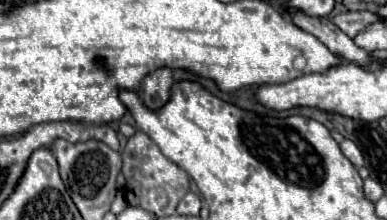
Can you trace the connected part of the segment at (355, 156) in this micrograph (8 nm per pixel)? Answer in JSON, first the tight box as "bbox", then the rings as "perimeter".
{"bbox":[341,140,363,168],"perimeter":[[[343,140],[341,142],[341,152],[353,162],[353,166],[357,166],[357,168],[363,166],[363,154],[361,154],[361,150],[351,140]]]}

